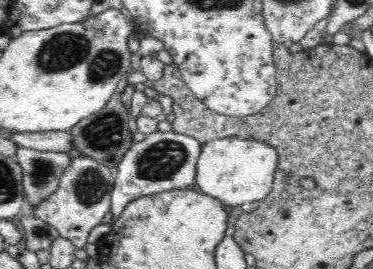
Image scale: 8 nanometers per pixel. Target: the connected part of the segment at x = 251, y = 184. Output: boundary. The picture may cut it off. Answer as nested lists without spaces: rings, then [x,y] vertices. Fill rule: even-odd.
[[[210,139],[201,144],[195,160],[194,190],[216,199],[220,205],[240,206],[266,197],[277,173],[277,156],[272,146],[258,140]]]

